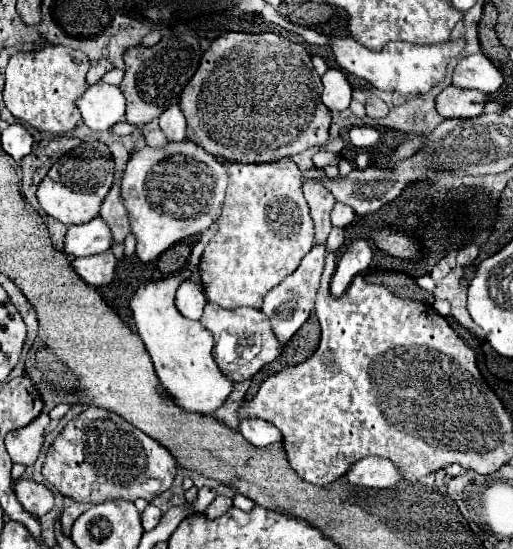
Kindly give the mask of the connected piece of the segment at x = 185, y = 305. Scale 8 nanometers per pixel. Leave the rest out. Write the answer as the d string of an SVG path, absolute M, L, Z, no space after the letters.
M184 281L176 293L176 307L188 319L200 319L202 309L206 305L206 297L202 287L194 281Z

